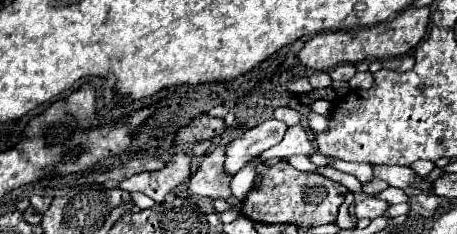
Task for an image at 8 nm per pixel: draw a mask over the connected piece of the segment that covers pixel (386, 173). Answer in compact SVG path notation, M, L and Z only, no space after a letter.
M371 165L371 167L373 167L373 175L387 181L391 187L407 189L409 185L425 183L425 177L411 171L411 167L399 167L399 165Z

